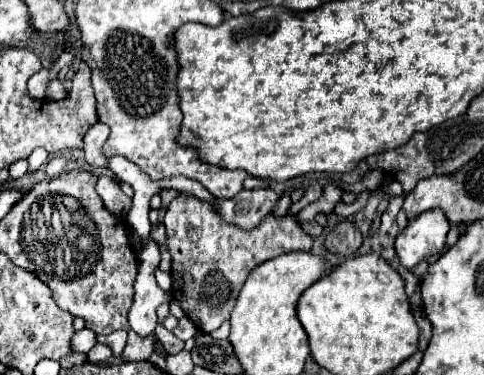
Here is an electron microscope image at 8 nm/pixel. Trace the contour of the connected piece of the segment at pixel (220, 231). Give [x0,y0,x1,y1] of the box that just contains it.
[164,193,312,333]

